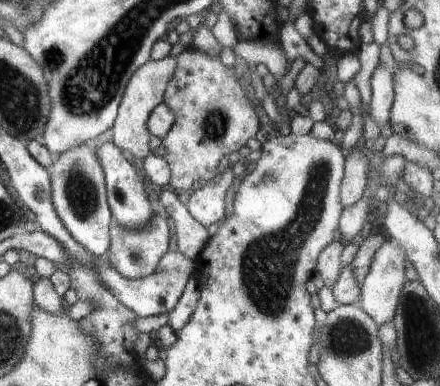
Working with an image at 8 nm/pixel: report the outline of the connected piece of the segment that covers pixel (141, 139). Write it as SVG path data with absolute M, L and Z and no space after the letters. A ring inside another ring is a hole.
M167 57L160 61L146 62L127 83L121 104L118 108L118 115L113 123L112 143L122 150L128 157L145 159L151 153L149 140L152 134L148 131L147 121L155 107L163 103L163 95L169 80L176 69L176 57Z

